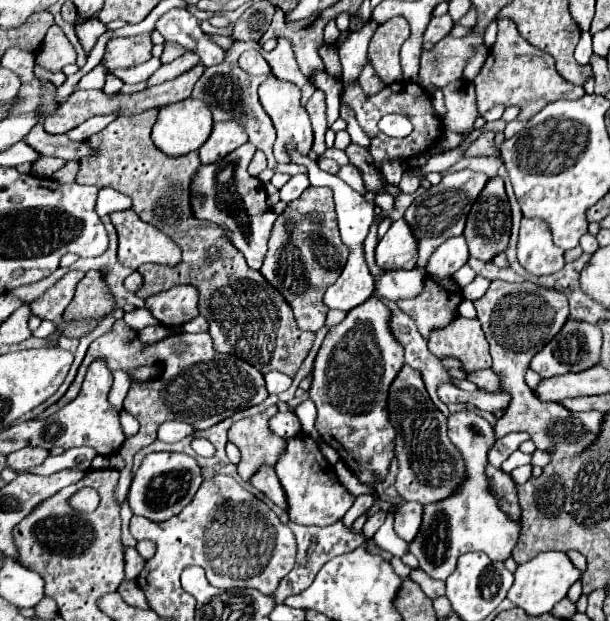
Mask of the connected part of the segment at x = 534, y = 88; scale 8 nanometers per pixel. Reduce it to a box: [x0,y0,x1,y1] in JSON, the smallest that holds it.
[474,18,584,120]

